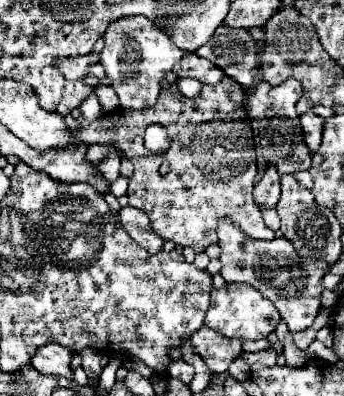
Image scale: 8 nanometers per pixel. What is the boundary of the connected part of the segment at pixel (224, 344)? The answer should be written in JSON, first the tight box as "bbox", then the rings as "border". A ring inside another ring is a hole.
{"bbox":[191,327,241,373],"border":[[[201,327],[197,333],[193,333],[191,345],[195,347],[195,351],[203,357],[203,361],[207,363],[207,367],[213,373],[223,373],[227,371],[229,363],[241,355],[241,339],[231,339],[225,337],[221,333],[217,333],[211,327]]]}

